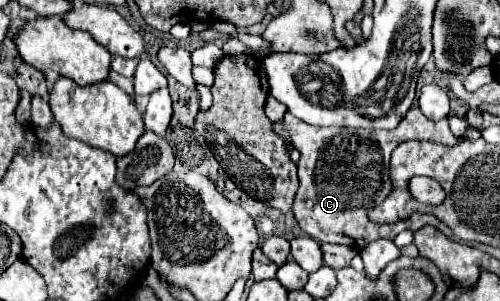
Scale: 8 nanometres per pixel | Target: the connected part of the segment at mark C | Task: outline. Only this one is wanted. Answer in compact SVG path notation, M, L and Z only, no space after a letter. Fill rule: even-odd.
M413 107L413 109L409 109L407 111L407 115L403 117L403 121L395 127L395 129L391 129L391 131L375 131L375 129L345 129L345 127L317 127L317 125L307 125L305 121L299 121L297 117L291 117L291 113L285 113L285 117L283 117L283 121L277 121L277 123L273 123L273 131L279 135L279 137L283 137L287 143L291 143L295 149L299 149L299 153L301 153L301 159L299 159L299 163L297 163L297 167L299 167L299 181L301 181L301 185L299 185L299 191L297 191L297 197L295 197L295 205L293 205L293 215L295 215L295 219L297 219L297 223L299 223L299 227L309 235L309 237L313 237L315 241L319 241L319 243L341 243L341 245L351 245L351 247L361 247L361 245L367 245L367 243L371 243L371 241L375 241L375 239L379 239L379 237L387 237L387 239L395 239L395 235L397 233L401 233L403 229L411 229L411 231L417 231L417 229L421 229L421 227L425 227L425 225L433 225L433 227L437 227L439 231L443 231L449 239L455 239L455 241L459 241L457 237L455 237L455 233L447 227L447 225L443 225L443 221L439 221L439 219L435 219L433 215L423 215L423 213L415 213L415 215L411 215L409 219L405 219L405 221L399 221L399 223L393 223L393 225L375 225L375 223L371 223L369 219L367 219L367 211L371 209L371 207L375 207L375 205L379 205L389 193L391 193L391 189L393 187L387 187L387 181L389 181L389 157L391 157L391 153L393 153L393 149L401 143L401 141L409 141L409 139L419 139L419 141L433 141L433 143L439 143L439 145L447 145L447 147L453 147L455 143L457 143L457 139L453 137L453 133L451 133L451 129L449 129L449 123L447 123L447 119L443 119L443 121L429 121L423 113L421 113L421 109L419 107Z

